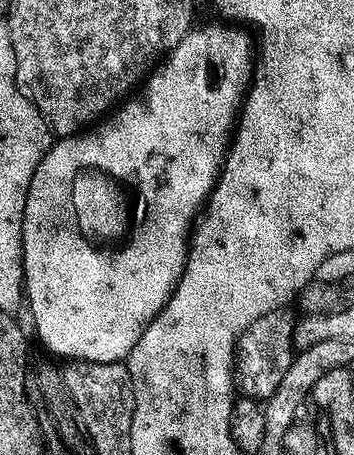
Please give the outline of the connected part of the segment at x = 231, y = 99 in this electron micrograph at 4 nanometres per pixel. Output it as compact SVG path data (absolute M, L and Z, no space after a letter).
M217 22L210 23L207 27L195 26L188 31L187 35L170 48L165 58L147 74L140 89L135 90L121 104L122 111L115 110L109 117L103 118L97 125L91 126L81 133L67 135L51 142L50 151L42 158L40 165L36 165L36 173L32 173L32 185L28 185L28 197L24 201L24 215L22 217L24 299L28 307L30 303L30 315L34 318L34 327L38 330L39 341L52 354L63 355L66 361L123 362L129 355L132 345L136 345L136 341L140 341L140 333L144 333L147 325L160 314L170 299L170 294L174 291L174 287L182 275L182 270L186 267L188 240L192 234L196 216L203 210L215 183L218 182L218 172L222 170L222 160L225 159L226 152L231 146L232 132L256 66L252 47L250 51L250 39L242 32L245 30L238 25Z

